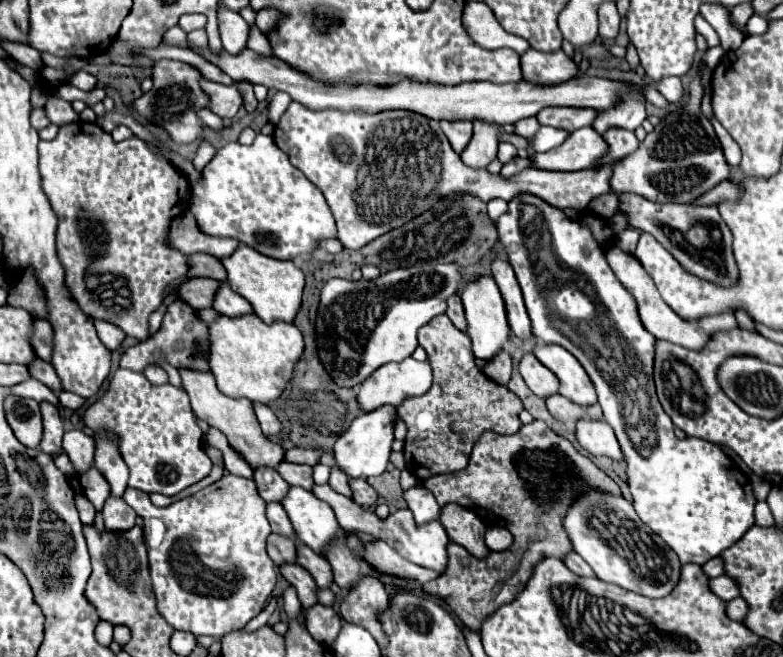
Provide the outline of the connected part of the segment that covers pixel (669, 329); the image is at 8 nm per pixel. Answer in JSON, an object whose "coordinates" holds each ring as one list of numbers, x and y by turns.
{"coordinates":[[611,247,607,253,607,263,611,265,611,271,615,273,615,277,619,279,619,283,633,295,635,303,637,303,637,313,639,313,639,319,643,323,643,327,657,339,665,339,665,341,671,341,671,343,677,343,681,347,687,347,691,350,701,350,705,346,705,341,709,341,711,333,719,331,719,329,733,329,737,327,737,321,735,321,735,315,731,311,725,311,725,313,719,313,719,315,711,315,711,317,701,317,695,321,685,321,681,319,677,313,673,313,673,309,661,299,651,275,643,269,643,265,629,253,621,251,619,247]]}

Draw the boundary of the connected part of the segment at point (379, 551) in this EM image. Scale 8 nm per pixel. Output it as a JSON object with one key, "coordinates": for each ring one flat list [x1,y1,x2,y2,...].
{"coordinates":[[373,541,373,543,363,543,363,559,369,561,369,565,375,565,379,571,389,573,389,575,397,575,403,579,417,579,419,583,427,583,435,577,439,577,439,573,417,567,415,563,403,559,399,553,395,553,395,549,391,549,385,541]]}

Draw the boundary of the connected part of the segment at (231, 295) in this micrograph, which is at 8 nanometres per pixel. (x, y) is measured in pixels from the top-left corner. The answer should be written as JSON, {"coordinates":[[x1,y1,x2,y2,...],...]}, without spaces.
{"coordinates":[[225,281,219,283,219,289,217,289,215,301,213,301,213,309,227,317,239,317,239,315,253,313,251,305,247,305,247,301,243,301,243,297,239,297,235,291,231,291,231,287]]}

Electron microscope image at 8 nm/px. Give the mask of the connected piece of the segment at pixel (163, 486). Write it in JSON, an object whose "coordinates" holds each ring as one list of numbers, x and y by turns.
{"coordinates":[[119,369,101,401,97,399,87,411,85,411,85,425,93,429,93,433,113,433,119,437,119,453,123,461,127,463,131,475,129,475,129,487,139,489,145,493,163,493,163,495,177,495,189,485,201,481,211,471,211,461,205,455,203,449,203,431,195,421,195,415,189,407,189,397,183,393,183,389,177,389,173,385,151,385,143,373]]}

